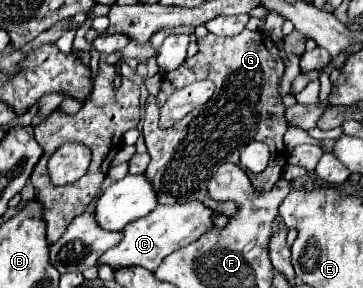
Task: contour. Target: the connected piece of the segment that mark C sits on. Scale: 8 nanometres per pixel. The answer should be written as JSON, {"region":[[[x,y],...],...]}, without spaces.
{"region":[[[187,200],[185,204],[157,206],[147,216],[129,222],[123,228],[123,240],[115,248],[103,252],[99,264],[109,264],[111,268],[143,266],[155,270],[165,256],[191,244],[193,240],[199,240],[205,232],[209,232],[209,228],[213,228],[213,210],[199,200]]]}

